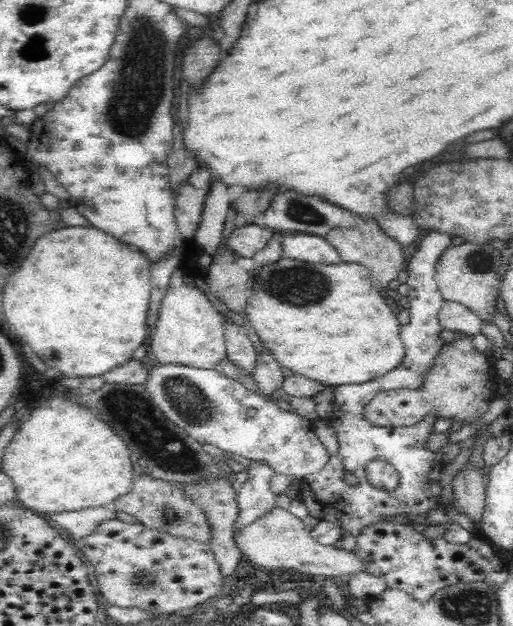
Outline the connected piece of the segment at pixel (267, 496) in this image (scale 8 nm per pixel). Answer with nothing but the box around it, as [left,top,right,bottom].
[234,460,276,535]

